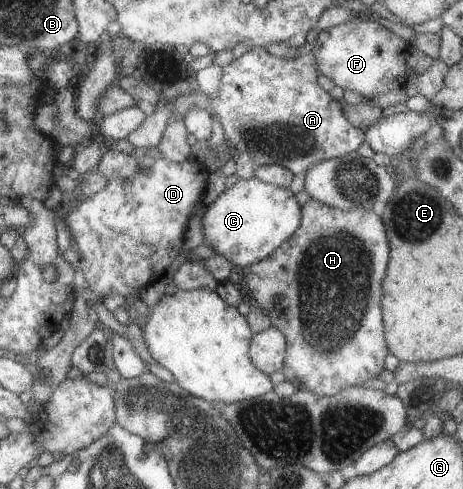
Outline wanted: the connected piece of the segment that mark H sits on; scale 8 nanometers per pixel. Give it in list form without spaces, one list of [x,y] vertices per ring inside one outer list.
[[[310,198],[303,205],[303,221],[301,228],[288,240],[276,253],[267,257],[264,261],[253,265],[247,275],[247,284],[254,296],[258,307],[272,319],[272,326],[283,331],[288,339],[288,351],[285,364],[281,372],[287,382],[290,382],[296,390],[306,390],[315,393],[318,397],[337,396],[346,388],[361,386],[367,381],[378,379],[379,375],[385,370],[385,359],[390,350],[385,341],[385,325],[383,325],[383,311],[381,311],[381,297],[383,297],[383,277],[389,265],[389,237],[383,219],[379,214],[359,209],[354,211],[339,210],[329,205],[324,205],[315,199]]]

